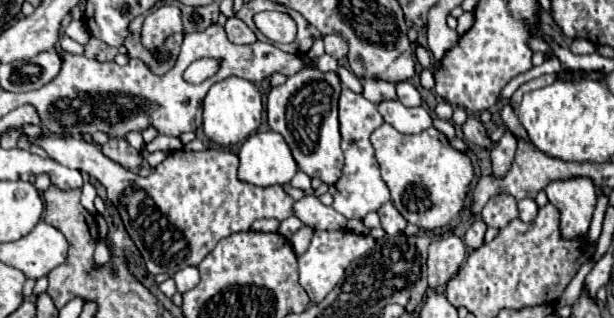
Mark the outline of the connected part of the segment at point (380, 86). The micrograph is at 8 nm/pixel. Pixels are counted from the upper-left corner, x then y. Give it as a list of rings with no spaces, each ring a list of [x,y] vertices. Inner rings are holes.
[[[368,78],[362,82],[364,86],[364,98],[368,98],[374,104],[380,104],[382,100],[396,100],[396,88],[390,82]]]

